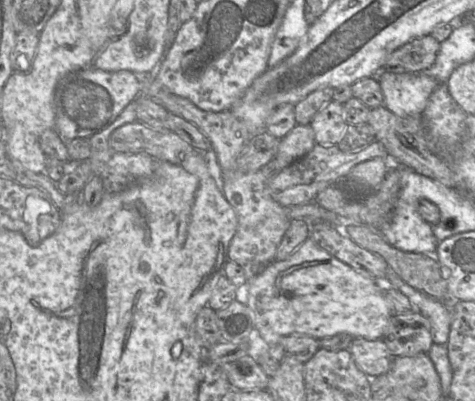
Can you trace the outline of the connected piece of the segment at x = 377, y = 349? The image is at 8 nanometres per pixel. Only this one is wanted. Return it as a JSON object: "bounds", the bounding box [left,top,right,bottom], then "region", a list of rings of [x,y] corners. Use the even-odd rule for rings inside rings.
{"bounds":[348,338,393,378],"region":[[[354,338],[348,350],[357,367],[369,378],[385,374],[393,361],[383,339]]]}

